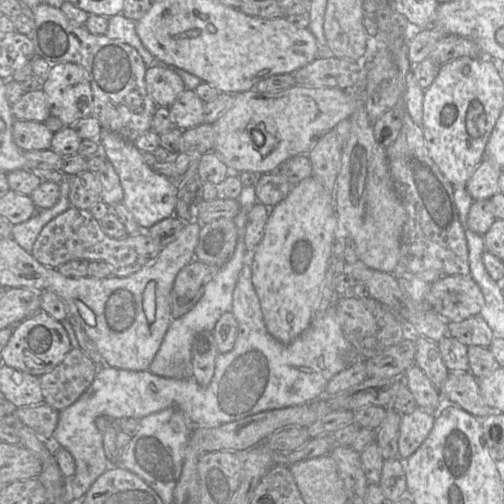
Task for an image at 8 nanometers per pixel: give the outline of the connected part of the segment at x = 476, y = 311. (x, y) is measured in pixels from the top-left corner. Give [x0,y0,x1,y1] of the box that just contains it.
[426,276,484,323]

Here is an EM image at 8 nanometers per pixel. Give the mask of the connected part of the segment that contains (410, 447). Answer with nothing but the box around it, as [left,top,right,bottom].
[398,408,435,461]

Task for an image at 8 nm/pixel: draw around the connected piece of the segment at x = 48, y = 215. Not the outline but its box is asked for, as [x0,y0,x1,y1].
[11,179,71,253]

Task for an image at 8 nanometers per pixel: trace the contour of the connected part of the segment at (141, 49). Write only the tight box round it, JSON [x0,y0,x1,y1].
[105,13,159,68]

